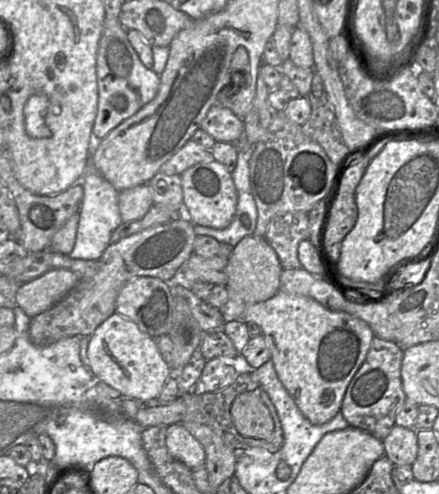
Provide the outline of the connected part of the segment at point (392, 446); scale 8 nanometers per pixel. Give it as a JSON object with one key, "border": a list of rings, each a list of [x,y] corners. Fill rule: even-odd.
{"border":[[[394,425],[382,441],[384,456],[394,466],[412,465],[418,454],[418,441],[414,428],[404,428]]]}

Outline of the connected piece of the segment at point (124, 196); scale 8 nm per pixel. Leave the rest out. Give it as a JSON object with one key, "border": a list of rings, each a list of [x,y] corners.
{"border":[[[149,182],[120,191],[118,204],[123,223],[142,219],[154,204]]]}

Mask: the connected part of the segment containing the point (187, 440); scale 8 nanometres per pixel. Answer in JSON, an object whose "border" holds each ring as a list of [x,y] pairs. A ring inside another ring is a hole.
{"border":[[[182,424],[167,426],[166,447],[172,458],[191,470],[205,466],[205,451],[202,445]]]}

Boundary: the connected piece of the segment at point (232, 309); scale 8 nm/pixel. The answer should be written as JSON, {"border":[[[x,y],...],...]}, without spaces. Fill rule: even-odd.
{"border":[[[246,236],[232,247],[228,259],[227,303],[218,308],[227,320],[242,320],[244,310],[255,303],[264,302],[277,294],[283,268],[274,249],[264,237]]]}

